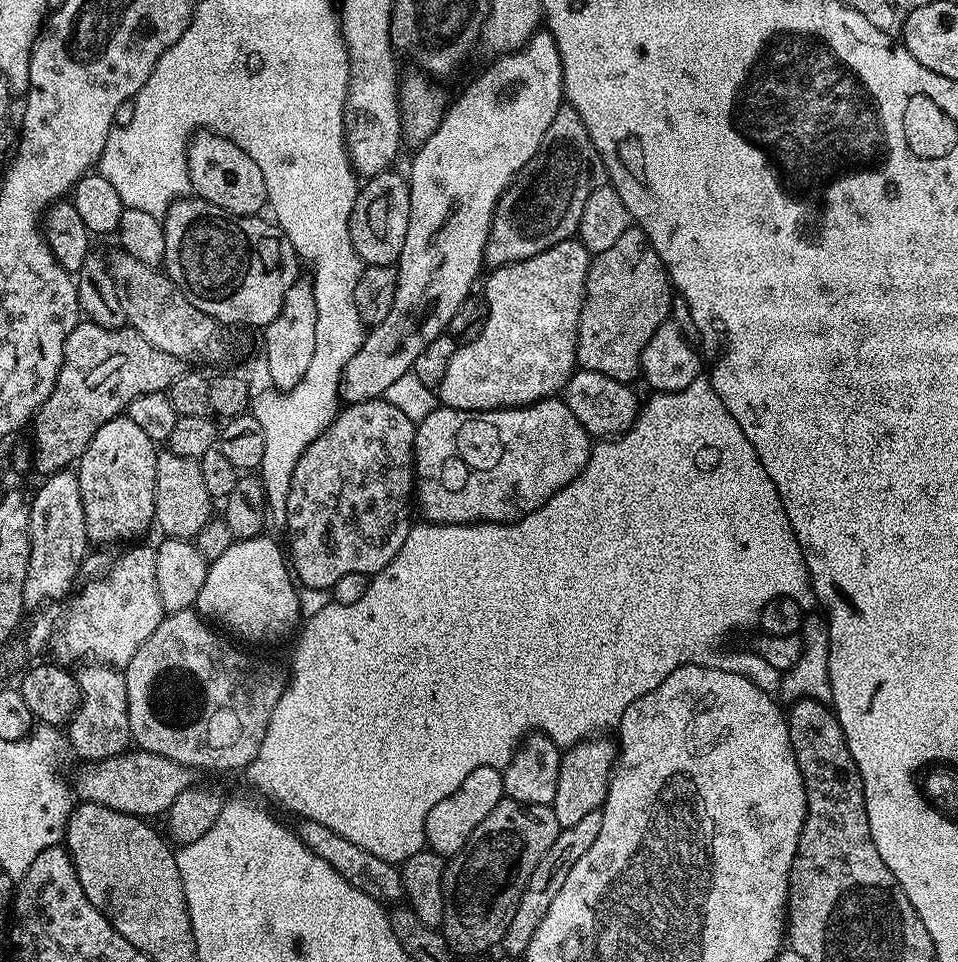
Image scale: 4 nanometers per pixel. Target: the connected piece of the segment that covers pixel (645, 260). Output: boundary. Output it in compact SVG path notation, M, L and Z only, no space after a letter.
M635 226L628 228L626 234L622 234L622 238L618 238L618 242L614 242L614 246L610 246L610 250L602 250L601 252L595 253L595 255L591 257L588 265L588 277L586 278L586 286L584 287L584 309L580 312L580 325L578 326L578 334L576 335L577 365L586 370L594 370L606 378L614 378L623 384L632 384L633 381L640 376L640 355L646 346L646 342L650 342L654 330L658 330L658 326L669 319L672 310L673 295L674 289L672 282L668 279L668 272L664 268L662 258L658 258L658 254L654 250L654 246L648 240L646 233Z

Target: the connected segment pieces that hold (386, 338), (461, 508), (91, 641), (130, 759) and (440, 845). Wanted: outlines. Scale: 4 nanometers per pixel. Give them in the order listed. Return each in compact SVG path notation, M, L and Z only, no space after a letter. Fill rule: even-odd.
M537 30L518 51L497 55L495 59L496 64L490 65L453 104L451 101L447 105L442 122L434 130L434 134L430 134L430 138L426 138L423 144L415 149L416 157L412 160L412 173L407 173L406 176L408 189L410 190L410 226L406 230L406 246L402 246L402 254L395 265L396 293L394 294L394 306L390 306L390 314L386 314L384 321L375 325L365 335L358 354L354 354L354 358L350 358L350 362L346 362L346 366L342 370L340 398L345 405L383 397L388 388L394 386L394 382L397 382L403 375L411 373L418 354L422 354L422 350L426 350L426 346L430 346L430 342L434 342L434 338L445 335L450 318L454 316L454 312L458 310L463 300L467 296L473 295L472 283L475 282L480 268L485 267L484 247L488 241L492 215L497 202L500 200L500 195L516 181L517 176L523 172L525 166L534 158L534 154L538 154L538 146L542 146L542 138L546 134L546 130L550 130L550 122L554 122L554 114L558 114L558 110L565 103L562 58L558 54L558 46L554 42L554 38L547 30Z
M549 398L539 400L536 404L526 404L523 408L496 408L493 412L467 412L466 410L458 410L457 408L445 408L437 406L432 413L427 414L426 418L416 425L416 454L414 457L414 472L418 477L418 512L420 512L425 521L433 524L513 524L515 520L522 520L525 516L529 516L535 508L541 508L548 499L554 494L558 494L558 490L562 490L570 481L576 479L576 475L588 465L588 455L594 447L593 437L589 436L588 431L582 426L582 422L578 422L578 418L574 418L574 414L570 414L570 406L564 404L563 399Z
M137 543L116 565L103 574L89 579L88 585L71 597L68 613L57 623L50 641L50 649L57 661L72 666L75 660L107 664L110 668L127 668L130 658L138 654L138 646L158 630L166 613L158 598L158 584L154 578L155 547Z
M132 748L105 760L81 763L70 782L73 795L83 803L108 806L120 813L153 818L167 813L182 790L193 787L195 769L144 749Z
M482 766L474 770L474 774L470 774L470 778L466 778L466 782L462 782L462 786L450 794L450 798L442 798L442 802L430 810L424 827L427 847L445 858L457 856L462 846L466 846L470 834L478 830L478 822L482 822L482 818L486 818L486 814L490 814L490 810L494 810L502 799L505 799L505 794L501 769Z

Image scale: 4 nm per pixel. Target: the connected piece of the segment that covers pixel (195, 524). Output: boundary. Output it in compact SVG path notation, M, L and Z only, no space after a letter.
M164 450L156 457L156 493L154 494L156 507L155 527L164 531L165 537L174 540L192 540L198 530L213 519L214 501L212 495L202 483L202 470L199 463L185 456Z

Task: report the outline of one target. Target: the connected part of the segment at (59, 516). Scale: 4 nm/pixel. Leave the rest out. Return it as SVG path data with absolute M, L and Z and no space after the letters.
M75 471L53 472L45 480L48 481L36 493L31 493L28 505L30 564L26 566L24 586L24 602L28 606L44 606L47 600L60 600L64 595L67 597L73 591L72 583L76 575L81 575L84 557L90 552L85 515L82 514L82 496Z

